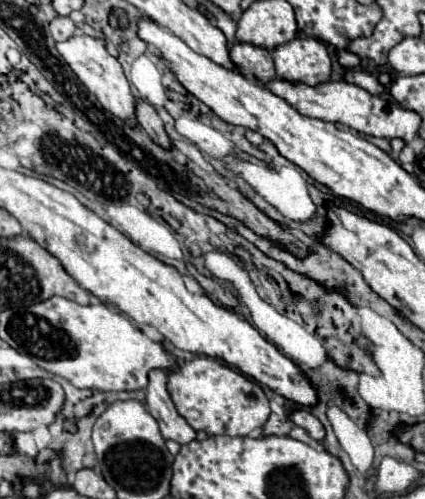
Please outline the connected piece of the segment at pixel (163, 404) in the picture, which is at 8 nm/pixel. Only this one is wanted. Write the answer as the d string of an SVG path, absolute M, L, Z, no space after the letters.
M151 371L149 385L147 385L147 411L157 419L159 431L165 439L177 443L189 443L197 437L195 429L177 413L171 395L167 391L167 373L165 371Z

